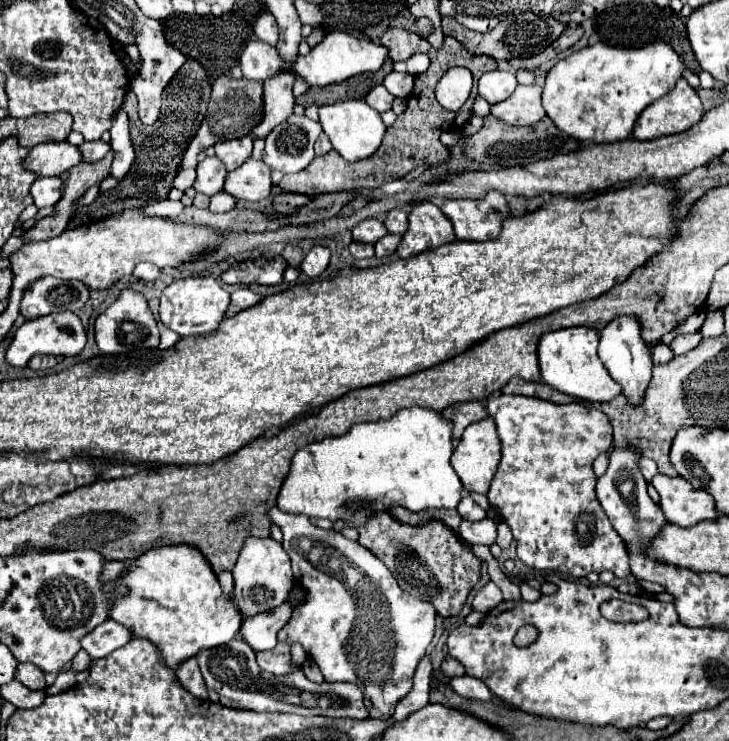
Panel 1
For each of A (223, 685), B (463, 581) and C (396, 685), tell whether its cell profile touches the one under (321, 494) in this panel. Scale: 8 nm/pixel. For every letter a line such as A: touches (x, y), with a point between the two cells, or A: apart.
A: apart
B: touches (372, 516)
C: touches (292, 513)

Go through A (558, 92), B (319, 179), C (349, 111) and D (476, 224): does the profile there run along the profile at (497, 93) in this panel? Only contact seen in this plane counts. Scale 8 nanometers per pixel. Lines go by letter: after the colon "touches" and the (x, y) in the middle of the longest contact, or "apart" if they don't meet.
A: apart
B: touches (481, 76)
C: apart
D: apart

